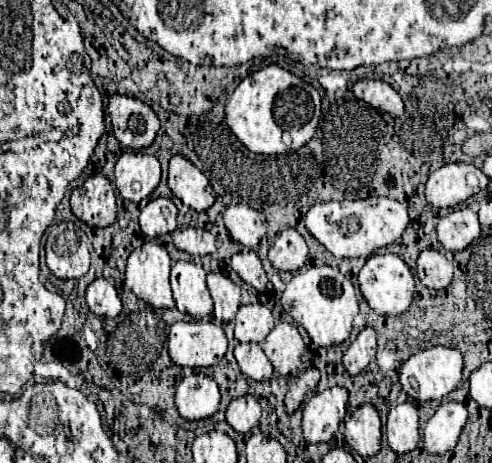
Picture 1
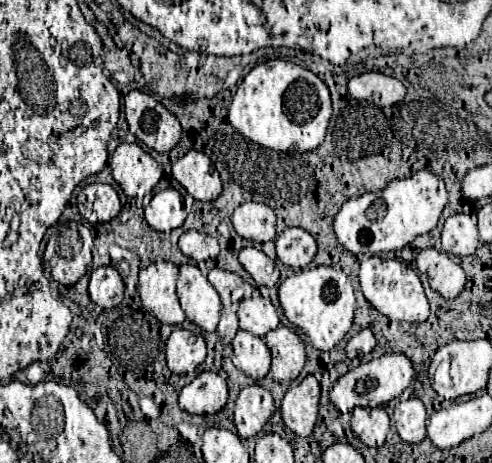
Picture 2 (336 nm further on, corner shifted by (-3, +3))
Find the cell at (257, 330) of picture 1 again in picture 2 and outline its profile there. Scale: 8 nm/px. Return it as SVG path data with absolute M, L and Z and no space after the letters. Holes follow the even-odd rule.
M254 292L252 298L240 302L238 318L240 318L240 330L252 332L260 338L266 336L270 330L278 328L280 324L280 318L272 302L268 298L262 298L258 292Z

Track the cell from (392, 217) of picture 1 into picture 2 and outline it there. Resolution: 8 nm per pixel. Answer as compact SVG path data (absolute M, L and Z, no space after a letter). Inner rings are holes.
M418 172L406 180L394 180L380 192L366 192L348 200L334 218L334 232L338 242L352 254L374 256L380 252L402 250L416 236L430 232L446 206L448 192L444 182L432 172Z

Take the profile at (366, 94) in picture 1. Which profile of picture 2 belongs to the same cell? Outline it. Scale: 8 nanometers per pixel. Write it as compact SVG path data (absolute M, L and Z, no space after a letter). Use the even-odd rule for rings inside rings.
M364 72L348 82L348 94L356 100L372 100L372 96L378 94L380 106L394 106L406 96L406 88L392 76L384 76L380 72Z

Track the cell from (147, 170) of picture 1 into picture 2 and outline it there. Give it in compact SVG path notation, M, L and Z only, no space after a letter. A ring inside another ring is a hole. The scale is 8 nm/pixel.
M120 144L110 158L110 168L114 180L130 198L144 198L164 176L162 166L138 144Z

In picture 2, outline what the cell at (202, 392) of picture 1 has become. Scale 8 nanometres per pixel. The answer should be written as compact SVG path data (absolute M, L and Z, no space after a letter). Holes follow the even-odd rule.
M202 372L180 392L180 408L190 414L214 414L228 402L228 386L216 372Z

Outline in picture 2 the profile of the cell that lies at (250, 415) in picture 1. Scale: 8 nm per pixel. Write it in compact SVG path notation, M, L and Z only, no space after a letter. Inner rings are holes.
M252 384L240 390L234 408L234 424L242 438L256 436L272 414L274 414L274 400L264 386Z

